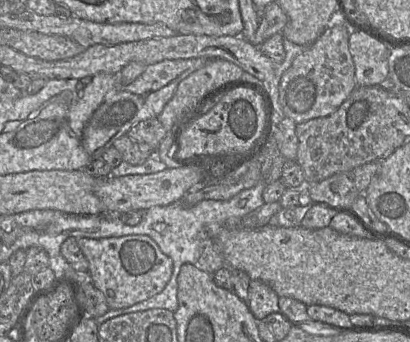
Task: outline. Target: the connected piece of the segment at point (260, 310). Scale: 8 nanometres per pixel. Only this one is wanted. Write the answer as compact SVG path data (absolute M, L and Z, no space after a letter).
M228 268L231 273L242 272L249 279L248 307L257 321L264 320L272 313L280 313L279 296L266 283L261 280L251 280L248 274L242 270Z

